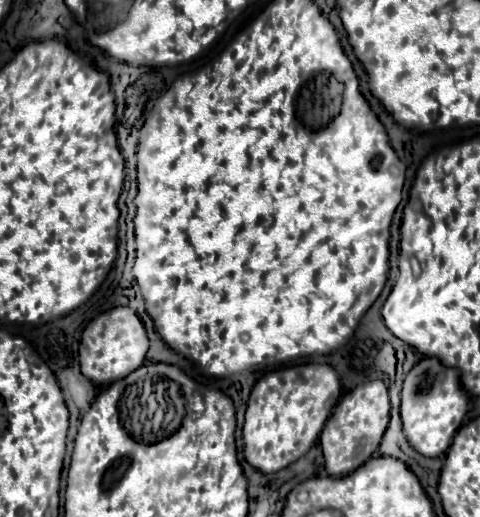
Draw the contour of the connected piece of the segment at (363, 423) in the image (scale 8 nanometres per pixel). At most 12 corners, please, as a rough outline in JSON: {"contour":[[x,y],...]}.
{"contour":[[383,380],[335,406],[319,440],[327,474],[347,476],[389,424]]}

